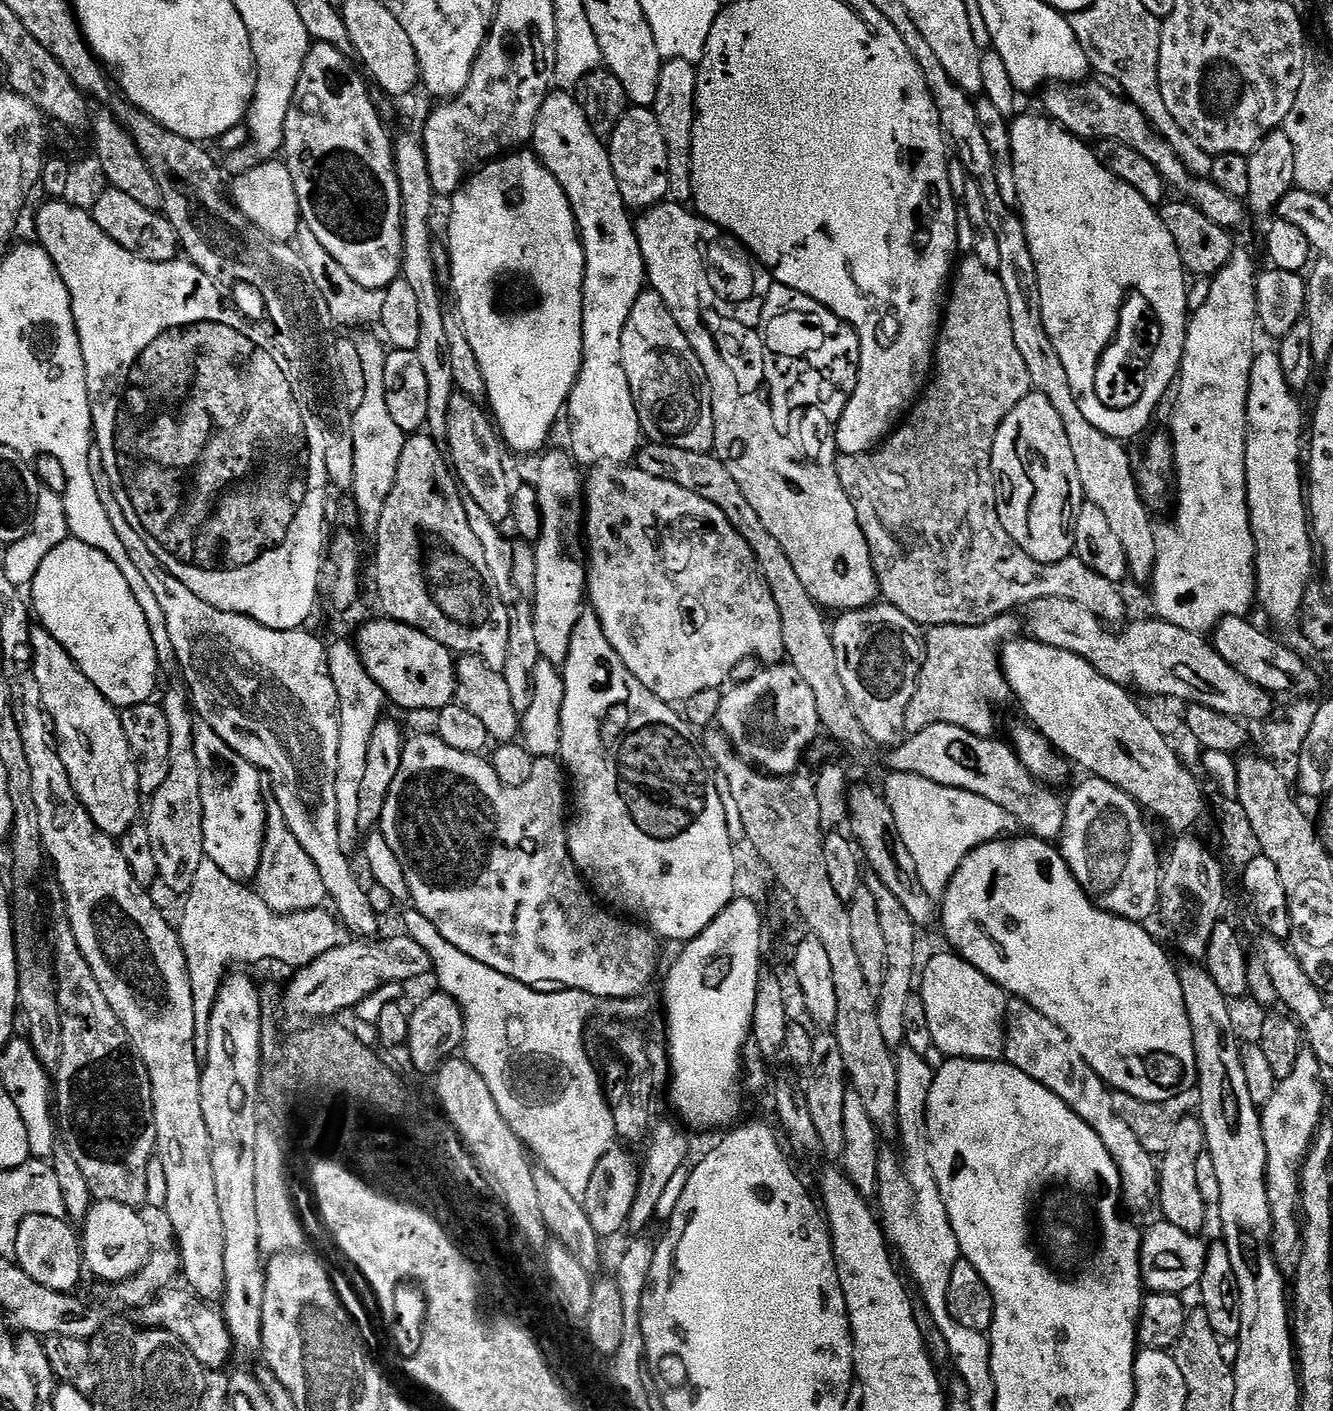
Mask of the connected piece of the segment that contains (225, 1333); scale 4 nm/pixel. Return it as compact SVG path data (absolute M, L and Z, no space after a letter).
M175 1288L160 1292L151 1301L153 1320L151 1323L157 1329L169 1332L177 1341L180 1339L185 1344L183 1347L196 1358L199 1364L212 1370L223 1369L228 1355L233 1355L234 1352L232 1336L226 1320L217 1309L216 1312L212 1309L213 1305L209 1301L197 1296L195 1292L191 1290L183 1292L182 1289Z

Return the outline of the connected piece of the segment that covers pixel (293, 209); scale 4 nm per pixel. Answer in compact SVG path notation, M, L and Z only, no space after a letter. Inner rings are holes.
M273 158L249 172L241 172L230 184L230 196L242 214L246 214L270 238L292 242L297 239L297 232L302 225L298 194L295 192L292 169L287 163L279 164Z

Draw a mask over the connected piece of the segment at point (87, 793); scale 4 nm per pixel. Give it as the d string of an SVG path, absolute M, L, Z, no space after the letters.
M36 626L31 629L32 660L30 669L37 679L41 690L41 702L53 719L56 727L56 739L62 758L62 766L66 766L66 774L90 818L102 829L106 835L120 838L132 825L137 823L136 815L140 812L140 787L138 786L138 770L132 760L132 751L126 742L126 734L122 730L120 712L115 704L103 696L82 669L76 664L74 658L53 638L47 629Z

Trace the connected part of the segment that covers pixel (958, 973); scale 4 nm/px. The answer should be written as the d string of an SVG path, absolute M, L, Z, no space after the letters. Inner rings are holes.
M947 950L948 952L940 952L937 956L932 956L923 965L923 969L928 972L928 984L918 984L918 994L920 1000L924 1003L924 1020L928 1023L928 1032L932 1035L932 1040L936 1043L938 1051L942 1052L945 1057L950 1058L954 1052L964 1052L961 1057L962 1060L975 1060L977 1062L996 1062L1004 1056L1004 1033L1006 1031L1006 1017L1008 1015L1008 1001L1009 997L1006 995L1003 988L997 986L992 979L986 974L979 972L977 968L963 956L957 954L955 951Z

